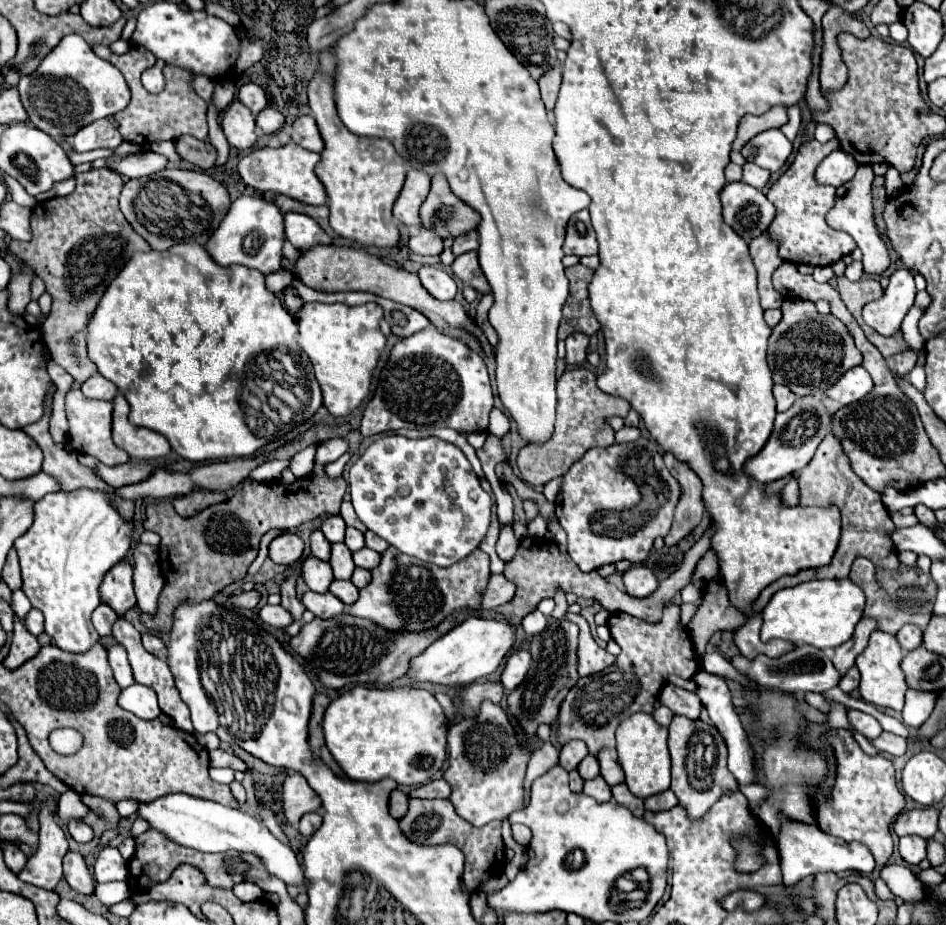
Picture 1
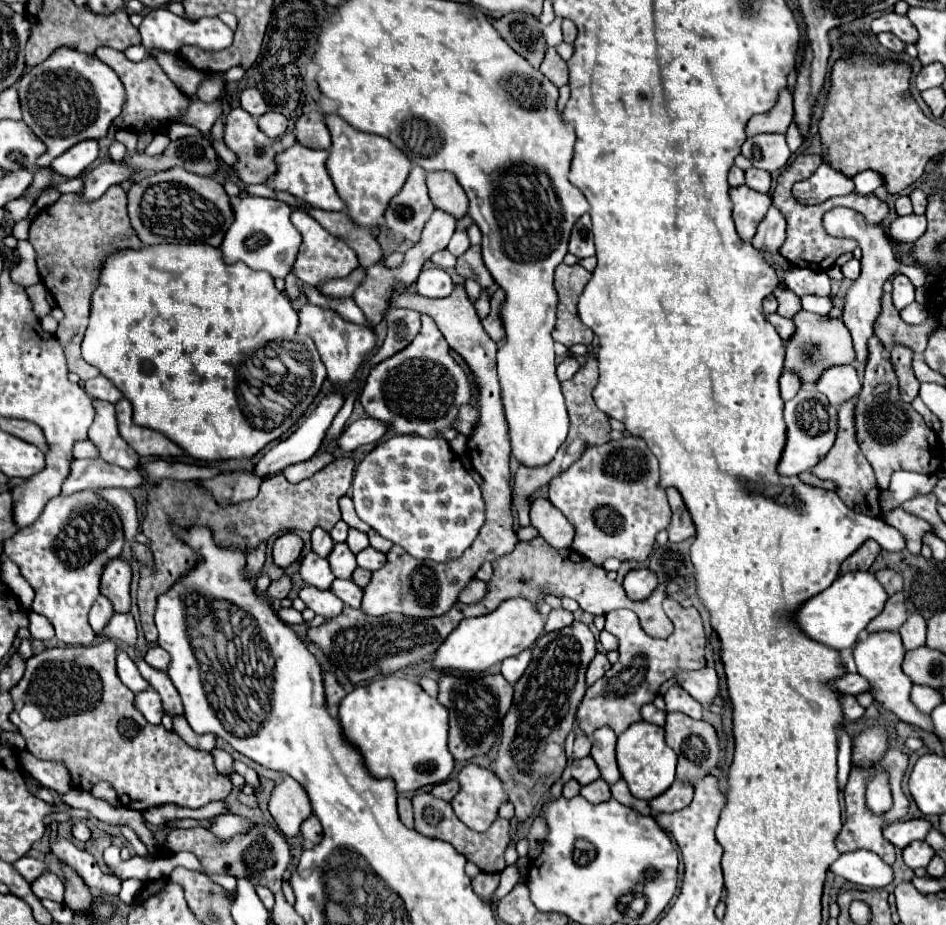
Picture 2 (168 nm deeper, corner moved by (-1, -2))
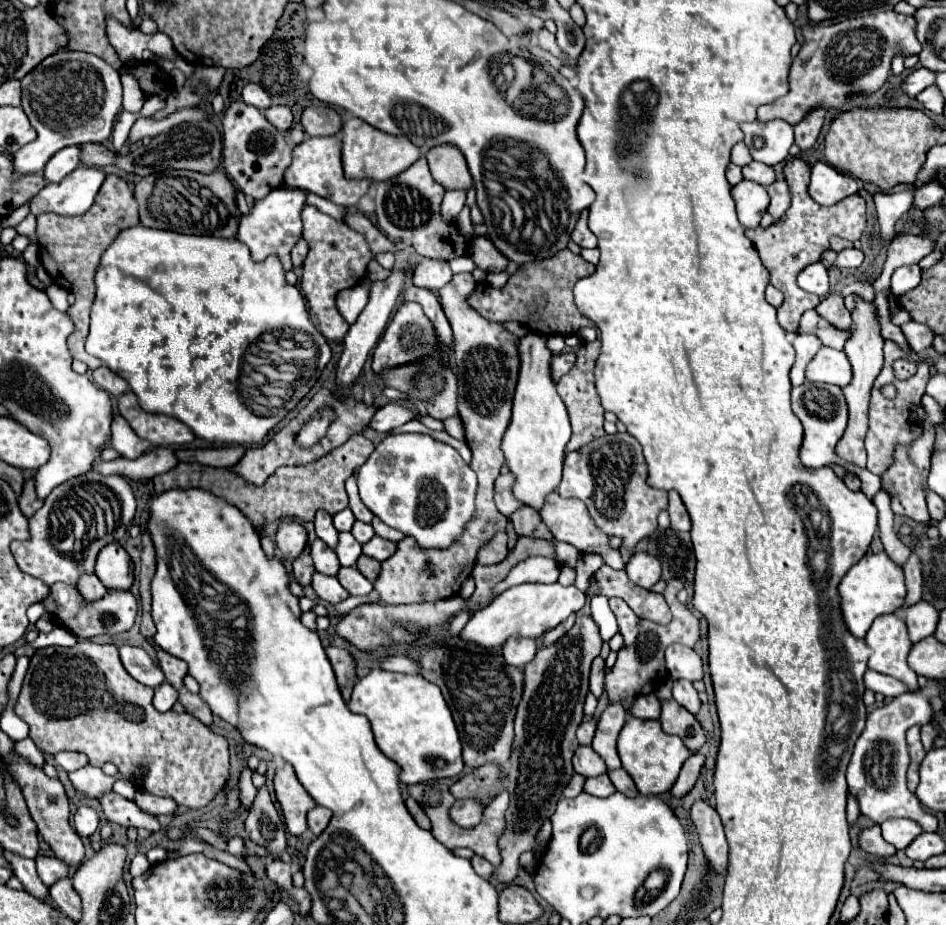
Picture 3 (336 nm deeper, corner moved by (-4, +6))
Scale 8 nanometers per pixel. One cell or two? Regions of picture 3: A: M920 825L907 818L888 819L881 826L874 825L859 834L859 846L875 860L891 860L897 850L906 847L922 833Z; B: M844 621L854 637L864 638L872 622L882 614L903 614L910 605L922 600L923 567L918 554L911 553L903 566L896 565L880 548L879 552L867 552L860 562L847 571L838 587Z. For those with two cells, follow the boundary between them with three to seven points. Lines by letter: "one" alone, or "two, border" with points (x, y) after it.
A: two, border (881, 826), (881, 836), (897, 849)
B: two, border (903, 566), (906, 595), (904, 604), (898, 612)

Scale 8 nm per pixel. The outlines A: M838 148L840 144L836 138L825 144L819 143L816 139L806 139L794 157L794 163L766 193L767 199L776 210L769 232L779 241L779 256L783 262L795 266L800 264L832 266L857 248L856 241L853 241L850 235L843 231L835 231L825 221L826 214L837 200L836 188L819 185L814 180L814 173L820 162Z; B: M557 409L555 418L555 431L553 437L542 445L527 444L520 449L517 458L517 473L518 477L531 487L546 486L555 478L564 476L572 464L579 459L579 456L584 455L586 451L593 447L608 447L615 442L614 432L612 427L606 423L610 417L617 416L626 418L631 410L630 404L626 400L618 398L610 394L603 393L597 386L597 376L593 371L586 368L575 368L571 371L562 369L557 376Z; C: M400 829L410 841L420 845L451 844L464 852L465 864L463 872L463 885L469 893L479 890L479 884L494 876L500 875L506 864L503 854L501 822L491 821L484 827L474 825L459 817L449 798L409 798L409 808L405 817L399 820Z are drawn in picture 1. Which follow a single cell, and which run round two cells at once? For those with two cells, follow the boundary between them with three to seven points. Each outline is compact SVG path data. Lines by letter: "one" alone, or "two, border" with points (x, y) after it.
A: one
B: one
C: one

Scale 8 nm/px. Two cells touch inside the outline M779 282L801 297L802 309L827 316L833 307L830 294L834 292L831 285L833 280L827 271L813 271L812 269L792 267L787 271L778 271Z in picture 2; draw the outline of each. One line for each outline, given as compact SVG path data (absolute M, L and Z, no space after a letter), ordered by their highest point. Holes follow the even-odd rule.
M792 267L787 271L778 271L779 282L795 292L798 297L803 295L819 295L826 297L834 292L831 285L833 280L827 271L813 271L812 269Z
M803 295L801 297L802 309L806 311L818 313L818 315L827 316L833 307L833 300L830 295L826 297L815 295Z

